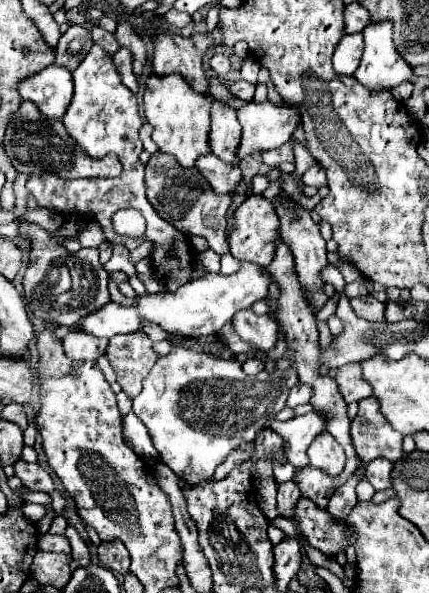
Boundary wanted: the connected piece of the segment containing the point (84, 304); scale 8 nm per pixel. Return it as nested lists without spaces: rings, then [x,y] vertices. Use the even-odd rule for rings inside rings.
[[[17,218],[17,222],[19,234],[31,236],[31,260],[23,278],[23,286],[25,286],[25,302],[37,318],[53,318],[57,324],[75,326],[81,318],[103,308],[111,300],[107,288],[109,272],[99,262],[97,248],[81,248],[79,252],[73,252],[71,264],[71,252],[67,252],[43,228],[25,222],[23,218]]]

